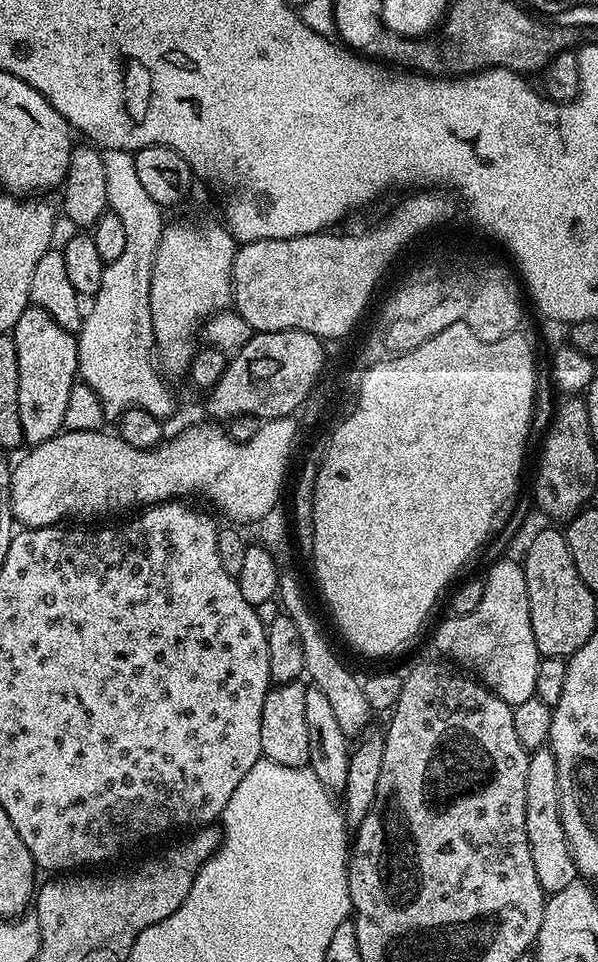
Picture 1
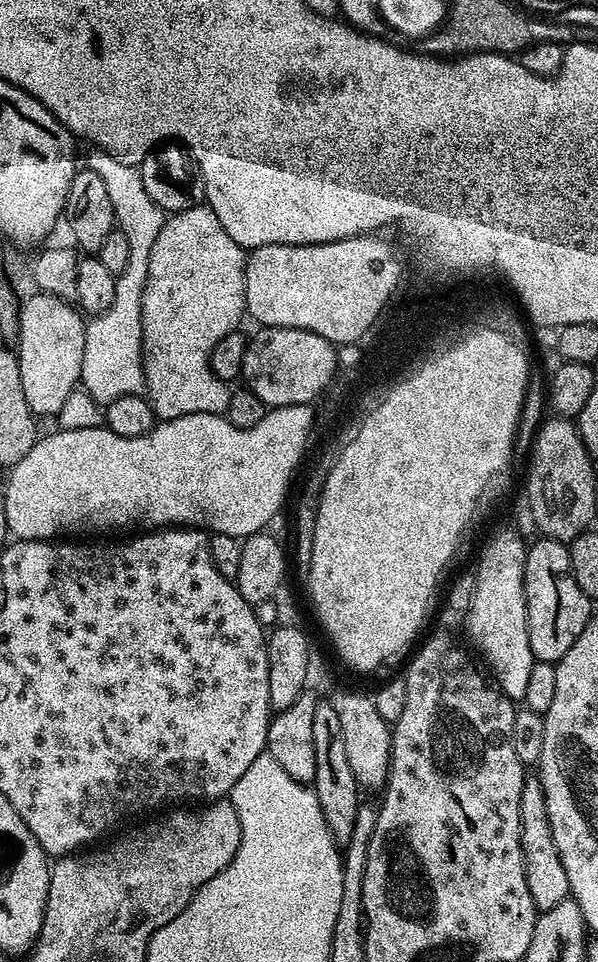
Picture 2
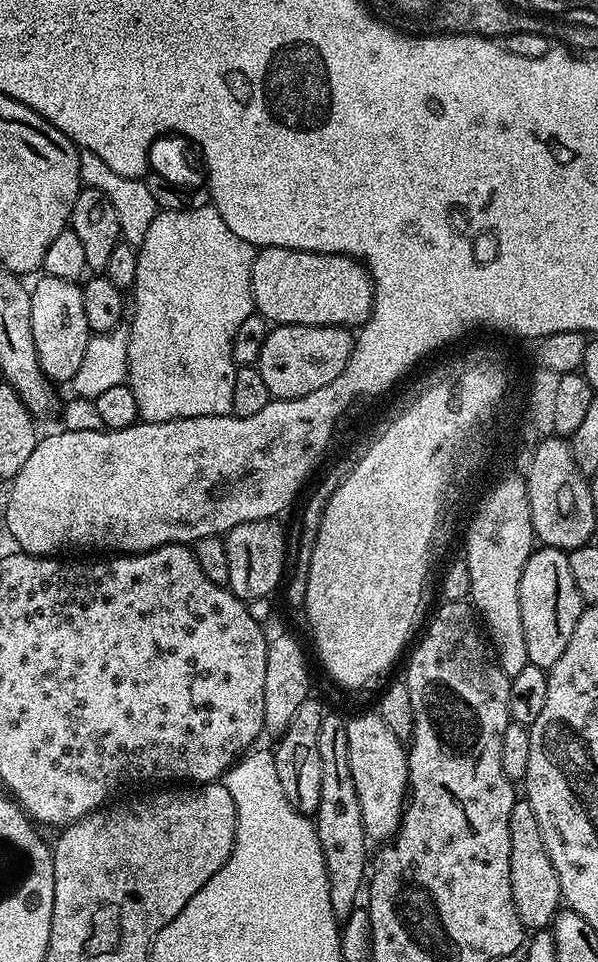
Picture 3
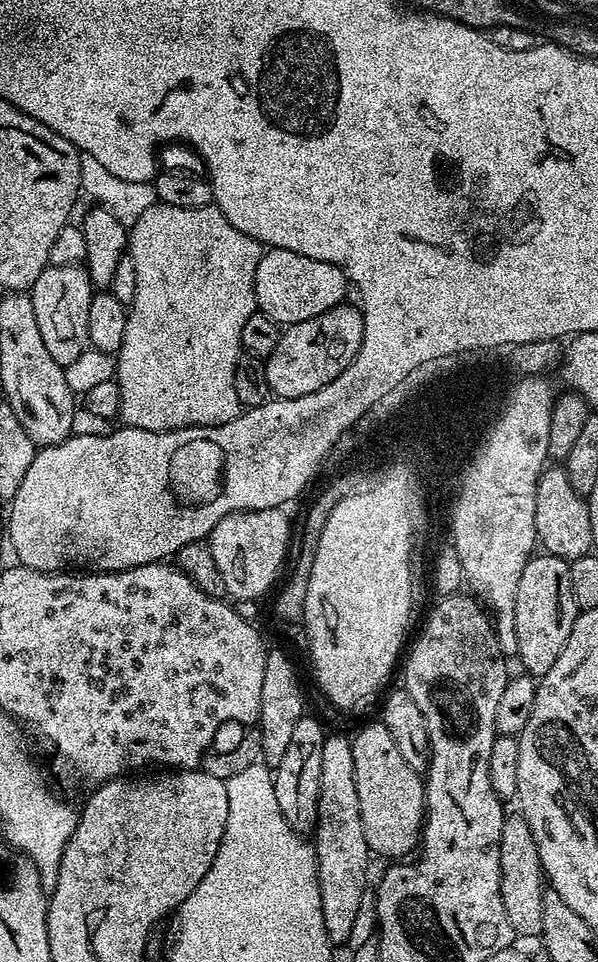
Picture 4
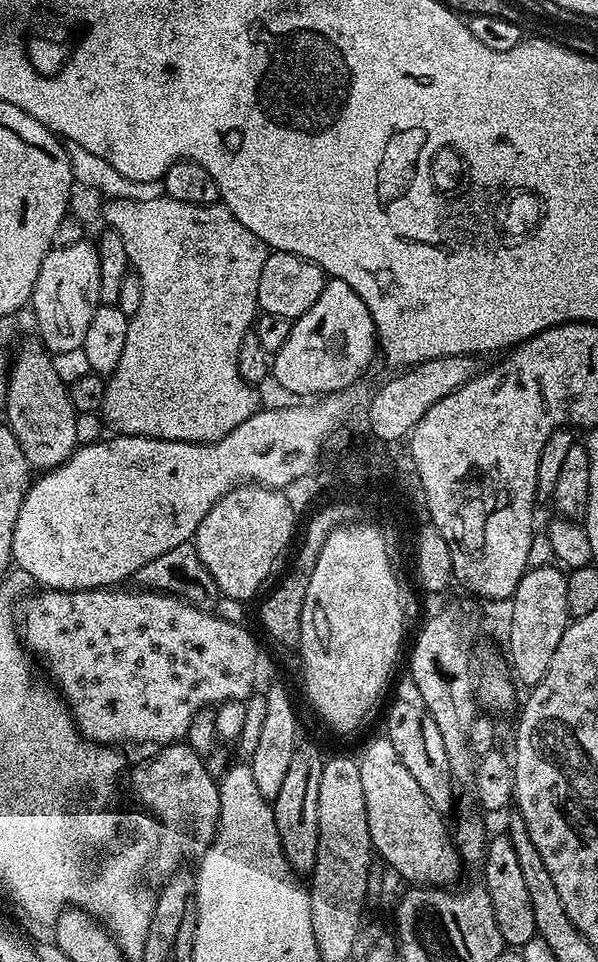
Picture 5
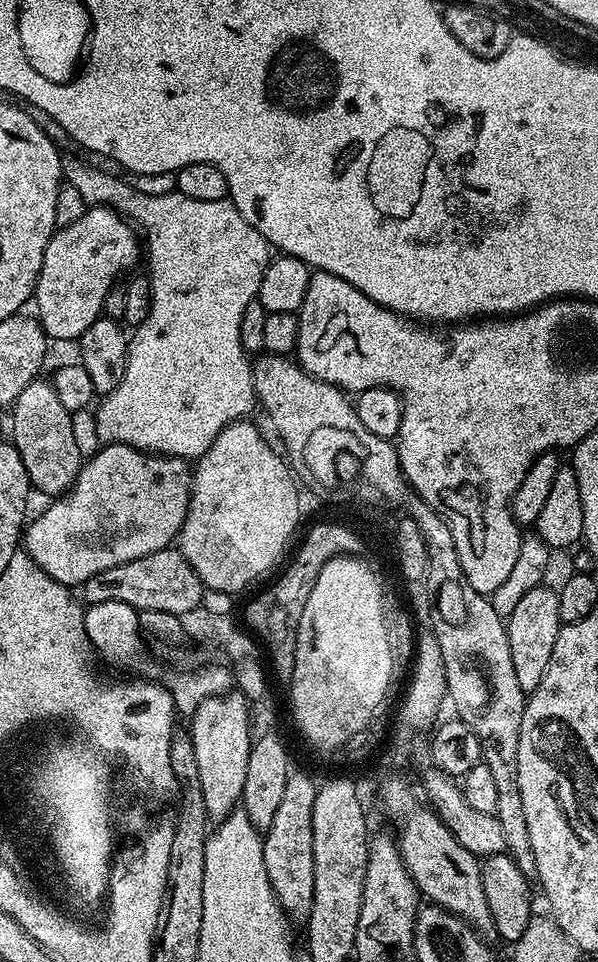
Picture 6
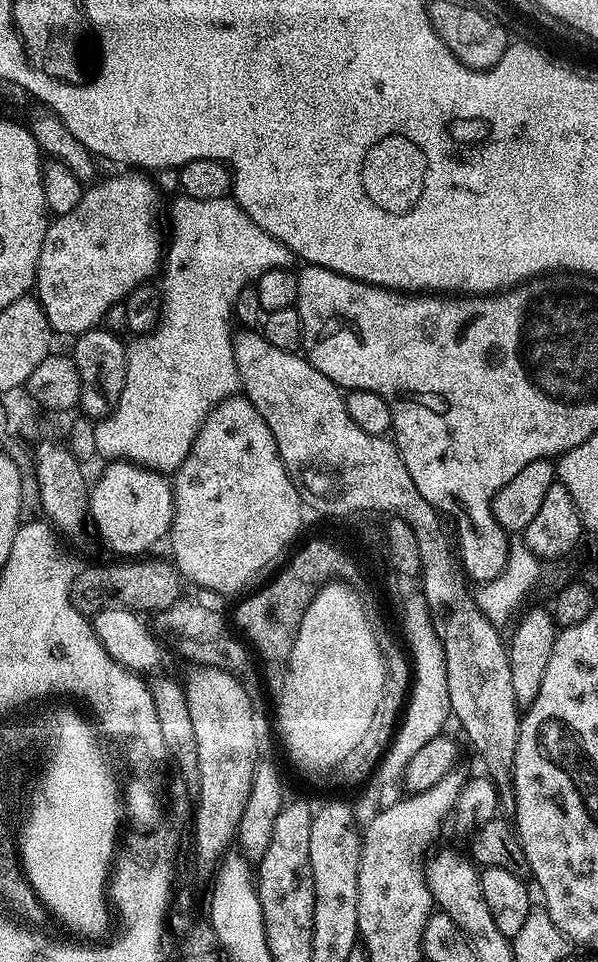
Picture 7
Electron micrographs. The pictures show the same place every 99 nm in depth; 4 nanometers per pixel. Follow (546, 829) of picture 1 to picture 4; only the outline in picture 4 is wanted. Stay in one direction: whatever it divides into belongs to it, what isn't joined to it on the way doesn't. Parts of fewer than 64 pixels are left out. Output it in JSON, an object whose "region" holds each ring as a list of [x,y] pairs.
{"region":[[[522,814],[505,815],[500,839],[500,885],[502,886],[502,906],[506,906],[506,918],[517,937],[541,935],[542,898],[546,889],[544,867],[538,858],[538,846],[530,826]]]}

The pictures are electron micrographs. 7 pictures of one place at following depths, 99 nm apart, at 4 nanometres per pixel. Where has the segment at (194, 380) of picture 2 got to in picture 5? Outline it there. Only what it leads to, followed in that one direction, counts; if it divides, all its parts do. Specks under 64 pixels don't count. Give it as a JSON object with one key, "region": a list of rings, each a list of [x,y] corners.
{"region":[[[169,196],[150,198],[150,202],[140,202],[130,198],[121,200],[105,199],[104,203],[104,224],[112,228],[122,238],[126,245],[126,254],[131,271],[142,282],[142,299],[138,310],[128,318],[128,329],[126,330],[126,347],[122,349],[122,358],[118,358],[118,366],[110,373],[110,379],[104,385],[104,406],[102,419],[113,433],[122,436],[149,436],[159,440],[173,440],[174,442],[194,442],[195,444],[213,444],[230,430],[242,426],[246,418],[250,418],[261,407],[262,401],[255,387],[249,384],[240,375],[238,370],[238,348],[241,345],[242,336],[253,327],[258,315],[258,278],[262,278],[262,266],[266,266],[266,258],[269,254],[269,247],[253,234],[246,230],[234,214],[224,207],[223,203],[217,202],[206,206],[194,206],[190,202],[178,202]]]}

